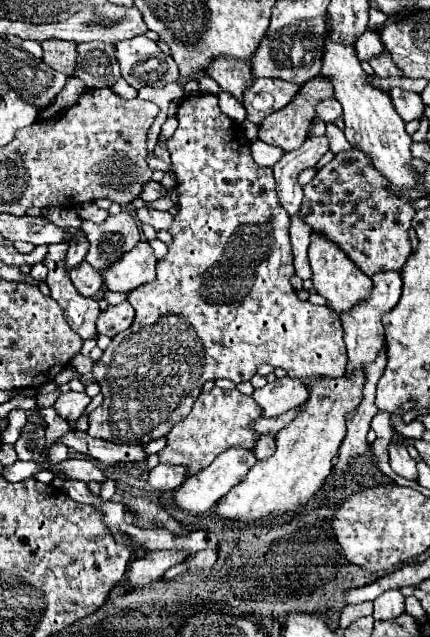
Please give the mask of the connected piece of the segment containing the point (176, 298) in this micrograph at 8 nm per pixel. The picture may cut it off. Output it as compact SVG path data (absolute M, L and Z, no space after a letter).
M199 93L199 95L189 95L181 101L179 111L177 111L177 121L179 127L173 133L173 137L167 141L167 151L171 153L173 169L177 175L177 193L179 193L179 213L175 215L175 221L169 229L173 235L173 243L169 245L169 253L157 263L157 279L153 283L147 283L143 287L137 287L135 291L129 293L127 301L135 307L135 319L131 327L111 339L111 345L103 351L103 357L93 363L93 377L101 385L103 393L103 403L89 413L89 431L93 437L107 439L113 443L129 443L129 445L147 445L151 439L165 437L175 423L179 423L187 413L191 413L191 407L195 399L201 393L201 387L205 381L215 381L215 379L231 379L233 383L247 381L255 375L257 367L261 363L269 363L273 367L285 369L287 375L291 377L343 377L345 365L347 365L347 349L343 343L343 325L337 313L333 313L327 307L321 305L311 305L307 301L297 299L289 279L295 275L293 267L293 253L291 253L291 241L289 241L289 215L283 211L277 191L275 191L275 177L271 167L259 167L251 159L249 151L249 141L245 139L243 131L241 137L235 133L235 123L219 109L219 99L217 95L209 93Z

